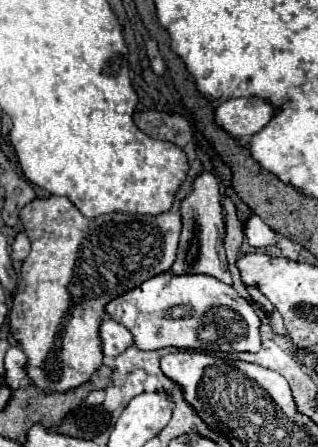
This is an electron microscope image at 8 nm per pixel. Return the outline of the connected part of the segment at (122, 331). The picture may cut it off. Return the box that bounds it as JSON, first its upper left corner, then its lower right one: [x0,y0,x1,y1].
[100,318,134,358]

